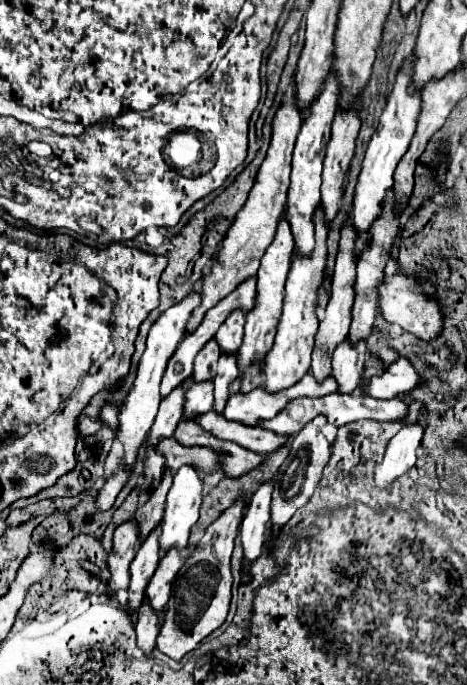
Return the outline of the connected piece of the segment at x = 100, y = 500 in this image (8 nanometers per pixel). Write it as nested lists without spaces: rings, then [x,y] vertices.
[[[193,291],[191,295],[187,295],[181,303],[173,305],[171,309],[167,309],[157,321],[155,325],[149,329],[149,335],[147,335],[147,349],[139,361],[139,367],[137,367],[137,375],[135,375],[135,381],[133,381],[133,387],[127,395],[127,399],[123,401],[121,405],[121,415],[119,415],[119,425],[115,429],[115,435],[117,439],[123,443],[123,457],[119,461],[119,469],[111,475],[105,475],[105,483],[103,487],[97,491],[97,497],[95,497],[95,507],[97,511],[107,511],[113,507],[115,503],[115,497],[117,493],[123,489],[123,485],[127,483],[133,467],[135,467],[135,461],[137,461],[137,453],[147,437],[147,431],[151,429],[153,425],[153,417],[157,415],[157,405],[161,403],[161,395],[159,395],[159,383],[161,383],[161,377],[165,373],[165,365],[169,361],[169,357],[175,353],[177,345],[181,343],[181,339],[185,337],[185,323],[187,319],[191,317],[191,311],[201,303],[201,297],[197,291]]]

